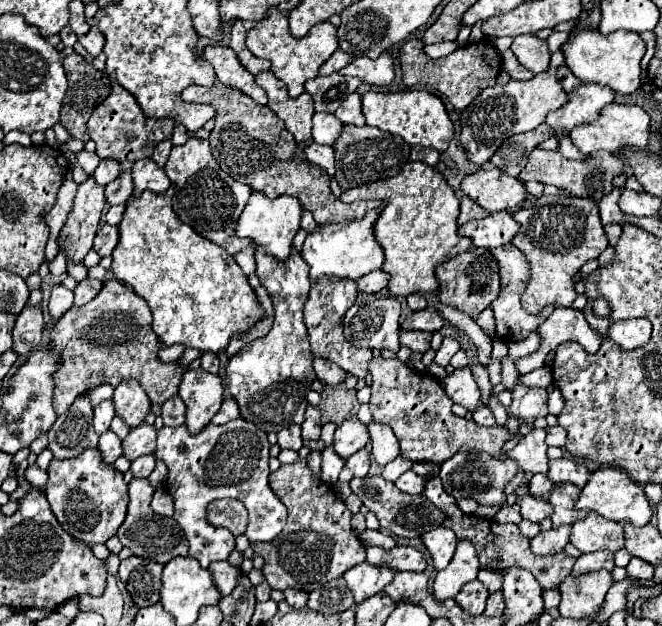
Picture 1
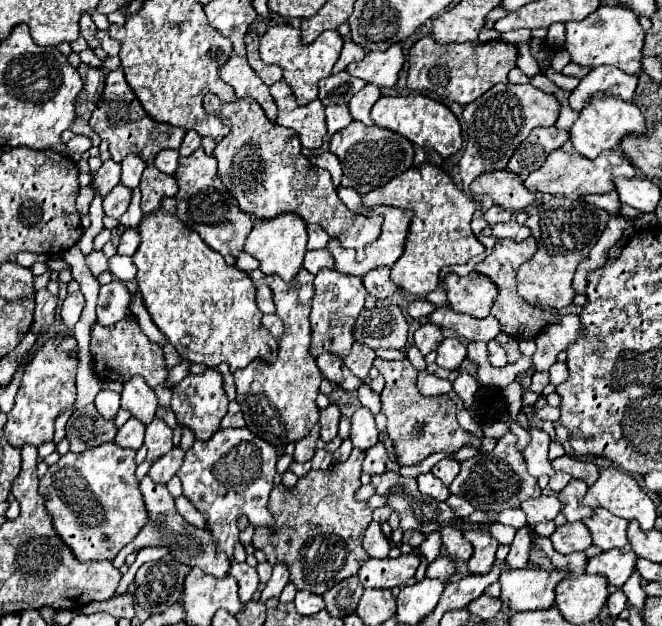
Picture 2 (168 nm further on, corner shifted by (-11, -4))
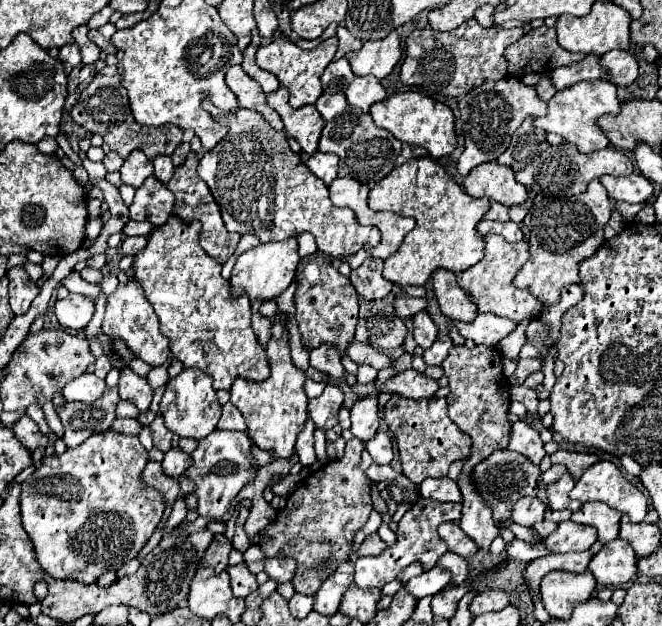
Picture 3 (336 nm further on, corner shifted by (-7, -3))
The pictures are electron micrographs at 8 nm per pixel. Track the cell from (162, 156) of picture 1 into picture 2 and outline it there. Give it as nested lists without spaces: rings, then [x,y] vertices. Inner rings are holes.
[[[163,150],[163,152],[155,158],[155,166],[157,166],[161,172],[173,176],[175,170],[177,170],[177,160],[179,160],[179,152],[177,152],[177,150]]]

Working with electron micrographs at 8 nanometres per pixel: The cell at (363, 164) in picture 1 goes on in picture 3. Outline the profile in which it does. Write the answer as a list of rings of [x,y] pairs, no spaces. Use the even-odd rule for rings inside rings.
[[[349,107],[343,117],[337,117],[335,121],[329,121],[323,127],[319,151],[335,153],[339,157],[339,177],[351,177],[373,187],[373,183],[381,181],[395,167],[395,159],[401,153],[401,143],[387,129],[377,127],[371,115],[355,113],[355,109]]]

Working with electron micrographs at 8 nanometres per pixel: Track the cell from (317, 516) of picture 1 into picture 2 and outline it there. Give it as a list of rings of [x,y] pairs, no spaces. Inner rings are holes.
[[[353,448],[347,462],[331,464],[327,470],[311,470],[299,478],[293,490],[285,490],[283,484],[271,490],[267,508],[273,512],[275,526],[273,530],[259,526],[253,534],[253,546],[267,554],[269,564],[287,564],[297,590],[323,594],[337,582],[357,574],[361,564],[369,558],[361,540],[365,528],[373,522],[373,510],[367,502],[355,498],[355,492],[361,488],[359,476],[363,458],[365,452]]]

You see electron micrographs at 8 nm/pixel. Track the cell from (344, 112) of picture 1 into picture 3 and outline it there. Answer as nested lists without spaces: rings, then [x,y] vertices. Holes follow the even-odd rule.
[[[355,77],[345,91],[347,103],[351,107],[361,109],[361,113],[369,113],[369,107],[377,101],[385,99],[385,89],[375,77]]]

